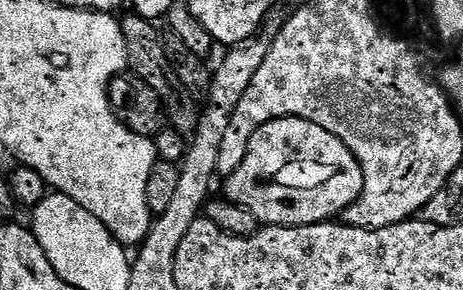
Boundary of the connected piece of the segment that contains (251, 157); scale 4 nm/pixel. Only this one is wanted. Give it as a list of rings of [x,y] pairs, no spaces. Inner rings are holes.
[[[298,117],[275,119],[262,125],[246,140],[248,148],[240,159],[240,164],[232,171],[232,176],[224,183],[223,198],[229,203],[246,209],[261,225],[270,227],[309,227],[315,223],[327,223],[343,216],[345,209],[354,205],[364,188],[362,169],[334,137],[334,133],[326,133],[322,125],[314,125],[314,121],[306,121]]]

